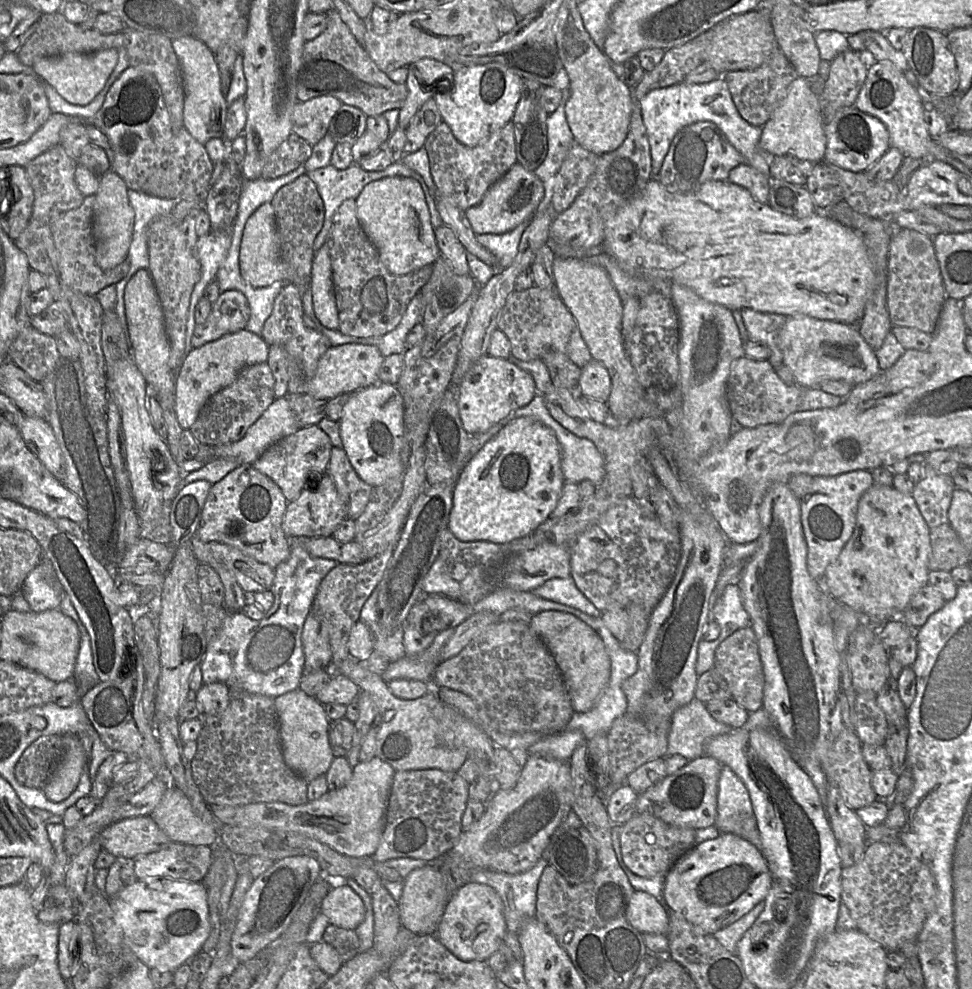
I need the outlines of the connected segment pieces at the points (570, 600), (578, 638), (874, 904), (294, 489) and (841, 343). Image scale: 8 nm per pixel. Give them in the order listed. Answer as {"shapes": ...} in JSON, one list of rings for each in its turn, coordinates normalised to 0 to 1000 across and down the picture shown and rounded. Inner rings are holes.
{"shapes":[[[[587,583],[564,586],[547,600],[557,605],[593,615],[609,624],[618,624],[618,619],[599,601]]],[[[579,618],[553,620],[544,631],[570,664],[583,694],[591,720],[608,718],[628,688],[629,670],[619,645],[599,627]]],[[[925,848],[894,850],[886,868],[879,875],[866,879],[865,898],[865,911],[873,919],[882,939],[913,962],[925,962],[932,952],[942,951],[962,906],[962,891],[956,878],[940,867]]],[[[326,430],[311,432],[279,450],[259,471],[277,482],[288,493],[294,506],[300,508],[308,503],[313,492],[317,495],[328,492],[328,486],[336,477],[342,452],[338,442]]],[[[818,319],[810,321],[808,329],[801,336],[800,348],[806,358],[806,369],[814,374],[819,388],[828,393],[843,391],[850,384],[866,384],[881,390],[896,384],[907,376],[901,356],[886,340],[883,330]]]]}

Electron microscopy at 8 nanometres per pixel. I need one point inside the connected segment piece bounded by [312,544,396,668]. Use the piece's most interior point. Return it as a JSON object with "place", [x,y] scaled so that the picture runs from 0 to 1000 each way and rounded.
{"place":[349,606]}

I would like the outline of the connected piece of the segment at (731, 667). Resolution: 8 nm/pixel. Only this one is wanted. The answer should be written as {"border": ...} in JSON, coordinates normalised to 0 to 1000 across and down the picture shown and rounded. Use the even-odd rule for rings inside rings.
{"border":[[[773,633],[756,638],[739,653],[734,674],[747,689],[752,700],[752,707],[763,716],[770,720],[777,720],[785,714],[786,678],[779,646]]]}

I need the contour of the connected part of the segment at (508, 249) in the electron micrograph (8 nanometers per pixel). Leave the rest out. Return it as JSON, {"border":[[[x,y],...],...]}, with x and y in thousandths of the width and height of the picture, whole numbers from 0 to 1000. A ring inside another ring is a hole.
{"border":[[[543,220],[528,233],[517,237],[490,238],[491,245],[511,261],[512,273],[519,273],[527,267],[532,258],[537,237],[545,223],[546,220]]]}

